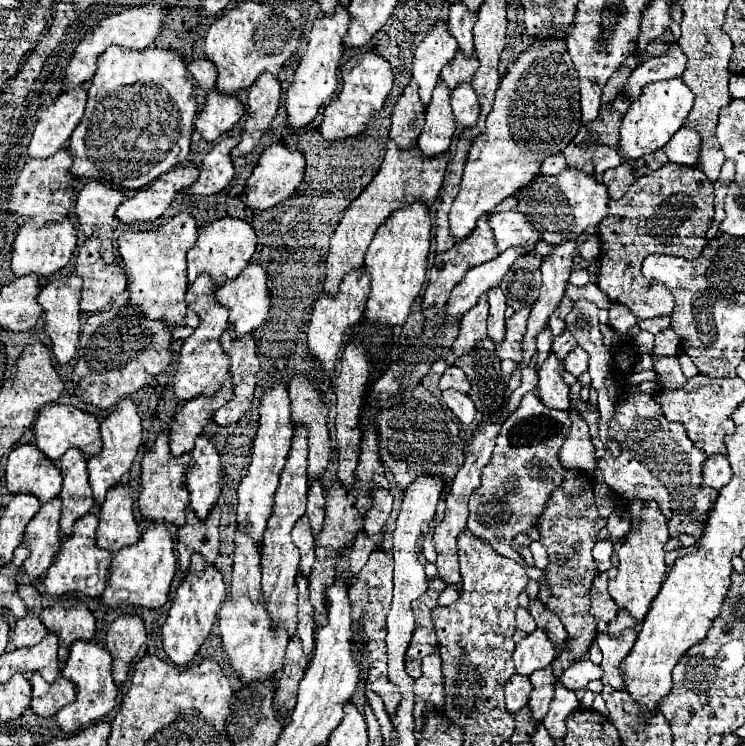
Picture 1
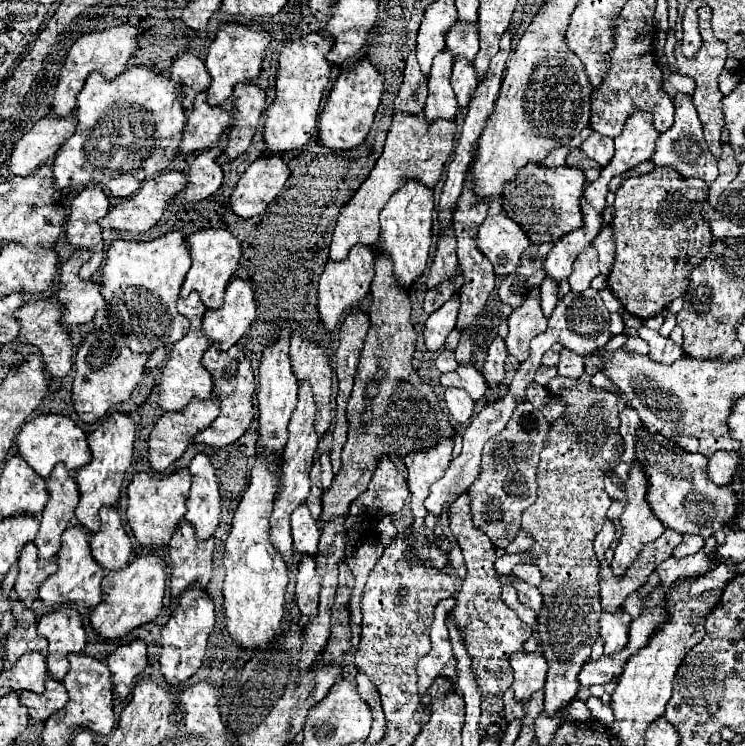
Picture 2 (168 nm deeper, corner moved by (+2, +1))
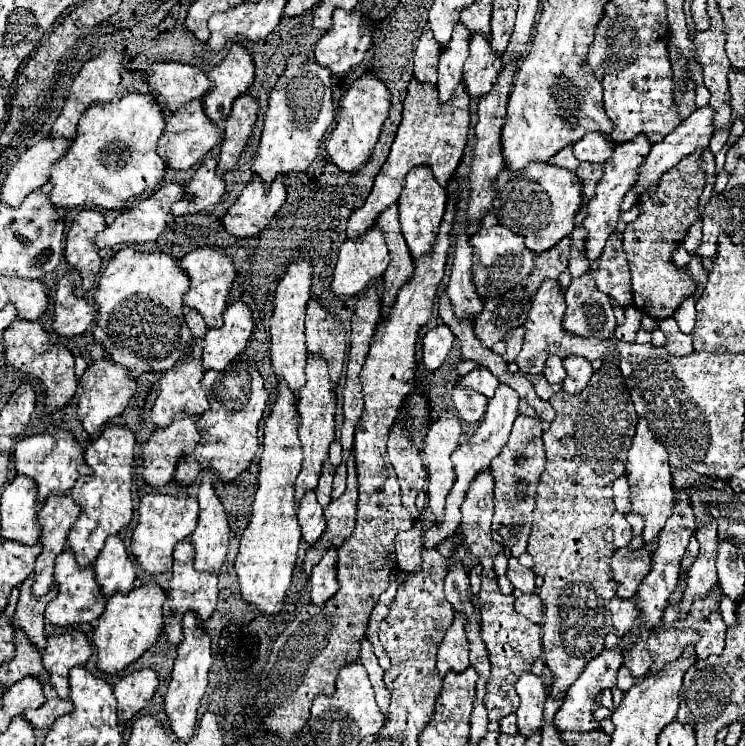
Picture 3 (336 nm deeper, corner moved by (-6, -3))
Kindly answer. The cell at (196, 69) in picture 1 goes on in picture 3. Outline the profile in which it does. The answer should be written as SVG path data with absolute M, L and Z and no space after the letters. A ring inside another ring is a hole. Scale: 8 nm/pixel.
M179 62L153 64L147 70L149 88L163 100L163 104L177 112L193 98L203 98L213 90L213 82L197 68Z

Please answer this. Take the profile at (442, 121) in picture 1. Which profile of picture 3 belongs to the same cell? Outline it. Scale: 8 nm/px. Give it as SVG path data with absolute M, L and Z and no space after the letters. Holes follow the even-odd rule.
M457 24L451 36L451 42L445 52L439 56L439 100L449 102L455 94L455 88L461 84L461 68L469 56L469 30L463 24Z

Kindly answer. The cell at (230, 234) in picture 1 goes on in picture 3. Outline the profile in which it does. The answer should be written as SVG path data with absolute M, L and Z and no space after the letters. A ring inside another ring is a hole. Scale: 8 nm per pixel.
M199 246L193 252L185 254L181 258L181 268L191 278L191 288L183 296L183 302L187 308L199 310L207 322L209 328L221 328L223 324L223 312L227 308L227 298L233 286L233 280L237 276L237 270L233 266L233 260L221 246Z

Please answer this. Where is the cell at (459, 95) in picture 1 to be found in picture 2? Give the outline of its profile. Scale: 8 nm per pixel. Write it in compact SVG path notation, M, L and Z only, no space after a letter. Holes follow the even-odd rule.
M459 56L453 64L453 76L451 76L451 86L455 90L455 96L459 100L459 106L465 108L471 98L473 98L473 92L479 84L479 76L475 72L475 66L473 62L469 62L467 58Z

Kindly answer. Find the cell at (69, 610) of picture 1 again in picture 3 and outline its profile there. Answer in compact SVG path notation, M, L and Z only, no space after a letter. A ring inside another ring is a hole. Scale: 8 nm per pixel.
M71 630L47 638L43 650L43 666L49 672L49 682L55 686L59 698L69 700L69 668L81 666L89 660L91 646L85 632Z

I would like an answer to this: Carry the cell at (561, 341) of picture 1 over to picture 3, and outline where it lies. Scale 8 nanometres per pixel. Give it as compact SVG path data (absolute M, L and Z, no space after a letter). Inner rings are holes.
M549 356L547 362L545 362L545 370L543 370L543 376L555 384L555 382L561 382L565 378L565 368L563 368L563 360L559 356Z

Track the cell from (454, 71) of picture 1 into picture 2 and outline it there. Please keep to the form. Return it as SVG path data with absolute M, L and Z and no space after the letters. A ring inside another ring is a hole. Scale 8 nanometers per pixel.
M455 22L447 32L447 50L453 58L465 56L473 60L479 50L479 28L477 24Z

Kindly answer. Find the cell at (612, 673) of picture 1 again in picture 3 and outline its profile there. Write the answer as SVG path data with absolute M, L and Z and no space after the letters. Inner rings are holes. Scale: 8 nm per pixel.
M613 598L611 600L611 614L613 614L613 628L617 638L627 636L633 630L633 624L637 622L639 610L635 608L635 604L631 600L621 600L621 598Z

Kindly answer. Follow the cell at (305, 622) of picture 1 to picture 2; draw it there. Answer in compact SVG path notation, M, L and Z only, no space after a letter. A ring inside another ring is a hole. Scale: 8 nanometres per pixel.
M303 556L303 560L299 562L299 572L297 572L295 600L305 618L317 616L319 592L321 592L321 578L315 572L315 558Z

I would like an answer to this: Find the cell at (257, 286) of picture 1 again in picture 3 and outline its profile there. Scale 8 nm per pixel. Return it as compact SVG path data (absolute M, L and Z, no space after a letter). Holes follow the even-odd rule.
M241 300L227 306L223 320L225 324L221 328L209 328L203 338L205 370L223 370L237 354L241 354L253 332L251 308Z

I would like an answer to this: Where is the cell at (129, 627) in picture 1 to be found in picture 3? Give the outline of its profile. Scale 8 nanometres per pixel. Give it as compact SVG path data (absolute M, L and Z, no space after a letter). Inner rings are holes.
M141 668L139 672L125 674L115 686L113 692L117 696L117 708L119 708L119 722L129 722L139 710L147 706L153 692L157 690L157 674L153 668Z

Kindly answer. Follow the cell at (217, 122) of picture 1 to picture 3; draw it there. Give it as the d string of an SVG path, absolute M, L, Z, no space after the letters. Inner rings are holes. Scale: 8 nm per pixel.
M191 100L189 104L185 104L183 108L179 108L175 114L171 114L167 118L167 128L159 140L157 152L161 158L165 158L167 166L177 168L177 170L189 170L191 166L201 162L205 158L205 154L209 150L213 150L221 140L223 138L221 138L217 124L213 124L213 120L209 120L209 116L205 116L203 102Z

